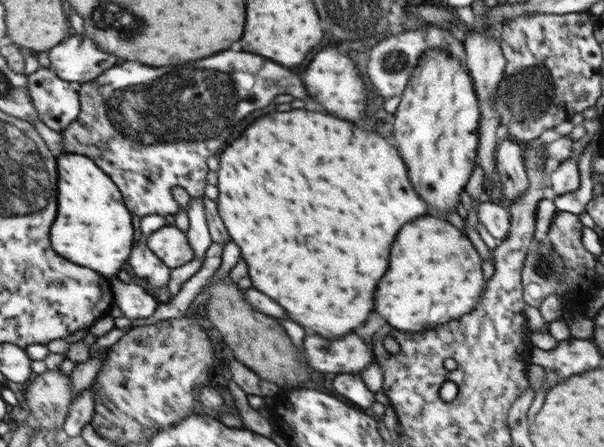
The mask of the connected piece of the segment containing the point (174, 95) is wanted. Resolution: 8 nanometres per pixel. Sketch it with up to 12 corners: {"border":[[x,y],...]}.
{"border":[[222,51],[79,85],[64,151],[140,218],[202,197],[220,127],[298,75]]}

